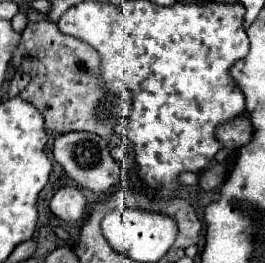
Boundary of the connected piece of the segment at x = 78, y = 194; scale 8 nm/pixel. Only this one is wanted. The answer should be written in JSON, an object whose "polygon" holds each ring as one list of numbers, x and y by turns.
{"polygon":[[60,187,50,199,50,211,62,221,76,223,84,217,86,197,78,187]]}

